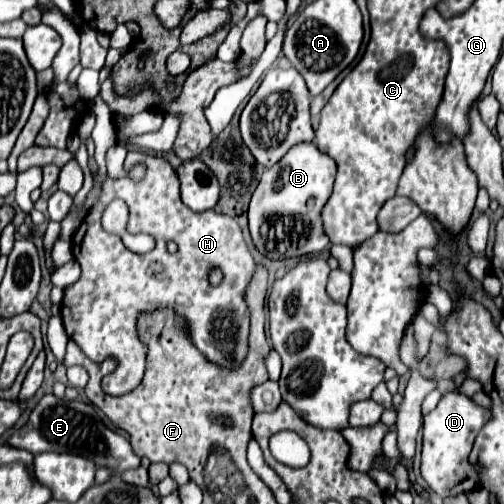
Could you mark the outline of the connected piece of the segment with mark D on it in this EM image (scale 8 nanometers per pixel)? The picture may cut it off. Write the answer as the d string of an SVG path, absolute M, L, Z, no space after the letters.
M444 393L438 407L424 415L422 425L422 461L420 461L420 473L428 487L438 493L440 497L450 497L460 491L470 491L478 487L478 475L474 467L468 463L468 455L474 443L474 437L478 435L480 427L490 419L490 411L484 407L478 407L462 393Z

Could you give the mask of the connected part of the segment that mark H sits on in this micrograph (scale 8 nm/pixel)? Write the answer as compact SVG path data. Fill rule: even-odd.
M130 151L124 169L130 169L138 161L146 165L146 179L142 183L132 183L128 177L110 179L110 175L102 179L98 203L90 207L71 239L72 253L82 267L80 281L68 285L62 299L72 301L72 309L76 311L68 337L76 341L82 353L96 363L102 363L106 357L118 359L118 369L102 377L102 389L108 395L130 393L142 381L146 349L136 335L136 317L146 309L176 307L186 317L192 341L212 363L232 367L242 363L248 351L250 321L244 289L254 273L254 259L244 243L242 229L230 215L190 211L178 195L178 173L168 159L144 151ZM116 197L124 199L130 209L128 233L150 233L156 239L156 249L144 257L126 249L120 237L102 235L102 209ZM168 241L178 245L176 253L166 251ZM210 265L218 265L224 271L218 287L208 283L206 273Z

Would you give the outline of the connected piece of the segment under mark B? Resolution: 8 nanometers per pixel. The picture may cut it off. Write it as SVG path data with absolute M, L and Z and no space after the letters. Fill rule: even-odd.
M314 143L294 145L274 167L266 169L251 197L247 211L248 228L256 249L264 253L268 259L288 259L326 251L330 247L330 239L322 227L322 207L326 205L326 199L330 199L334 179L336 179L334 159L318 151ZM272 215L302 219L300 223L294 223L292 233L288 231L286 239L278 239L274 247L268 245L260 235L262 221Z

